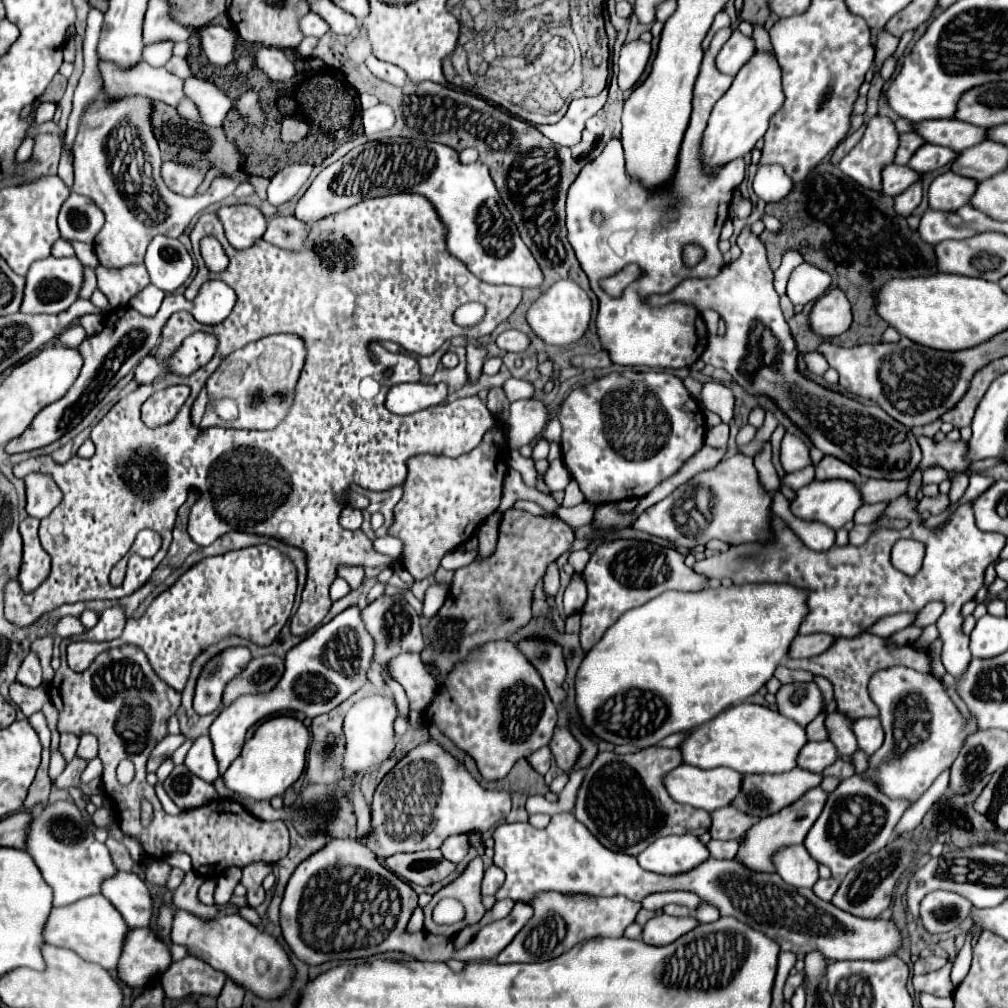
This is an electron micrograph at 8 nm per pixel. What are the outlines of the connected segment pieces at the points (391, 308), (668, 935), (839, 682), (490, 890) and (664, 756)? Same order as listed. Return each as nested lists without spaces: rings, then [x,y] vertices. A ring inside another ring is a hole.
[[[394,193],[392,195],[386,195],[386,197],[378,197],[378,199],[364,199],[364,201],[360,201],[358,205],[354,205],[354,207],[350,207],[350,209],[338,213],[338,215],[328,217],[330,223],[340,223],[338,219],[350,219],[350,227],[348,227],[344,233],[338,233],[338,249],[344,247],[344,251],[346,251],[344,257],[338,257],[338,263],[334,263],[334,261],[320,261],[320,257],[316,257],[316,253],[292,253],[292,251],[286,251],[286,249],[276,249],[274,245],[266,243],[264,239],[258,239],[252,247],[238,251],[238,249],[234,249],[234,247],[226,241],[222,221],[218,219],[216,213],[208,213],[208,215],[202,215],[202,217],[198,219],[196,227],[192,229],[190,234],[193,254],[198,263],[198,272],[186,288],[184,296],[186,299],[192,300],[197,295],[203,283],[210,279],[220,279],[221,281],[226,281],[226,285],[230,285],[230,287],[236,291],[236,297],[238,297],[238,299],[236,299],[236,305],[234,305],[232,313],[230,313],[222,323],[218,323],[218,325],[202,325],[202,323],[198,323],[196,319],[192,319],[192,315],[188,315],[188,311],[178,311],[178,313],[174,313],[174,317],[172,317],[172,319],[164,325],[164,329],[162,329],[162,343],[160,343],[156,355],[158,355],[158,357],[160,357],[160,355],[170,355],[170,353],[172,353],[188,335],[192,335],[194,331],[214,333],[214,335],[218,337],[218,351],[216,351],[214,359],[212,359],[206,367],[202,367],[200,371],[196,371],[196,373],[190,375],[190,377],[166,375],[166,377],[162,377],[162,379],[156,379],[152,385],[146,385],[146,387],[142,385],[142,387],[138,387],[134,393],[130,393],[130,395],[126,395],[124,399],[120,399],[120,401],[92,427],[92,441],[94,441],[94,445],[96,445],[96,453],[94,453],[90,459],[80,459],[80,457],[76,455],[76,457],[72,457],[70,461],[66,461],[64,465],[58,465],[58,463],[52,461],[52,457],[42,455],[42,457],[36,457],[36,459],[22,461],[22,463],[18,463],[18,465],[14,467],[14,475],[20,477],[20,479],[24,479],[24,477],[26,477],[28,473],[32,473],[32,471],[40,471],[40,473],[52,475],[54,481],[58,483],[58,487],[62,489],[64,499],[62,499],[62,503],[50,513],[50,517],[46,517],[46,519],[40,521],[40,541],[42,541],[42,547],[44,547],[44,549],[48,551],[48,555],[52,557],[52,573],[50,573],[50,577],[48,577],[34,593],[24,593],[18,581],[10,581],[10,583],[8,583],[6,599],[4,599],[4,601],[6,601],[6,603],[4,603],[4,613],[6,613],[6,617],[8,617],[12,623],[26,627],[26,625],[34,623],[42,613],[52,611],[54,607],[58,607],[58,605],[62,605],[62,603],[76,603],[76,601],[90,601],[90,599],[120,599],[120,597],[126,597],[126,595],[132,595],[134,591],[138,591],[138,589],[150,579],[152,571],[158,567],[158,563],[166,556],[172,540],[176,513],[178,513],[178,509],[184,505],[190,489],[196,489],[196,491],[198,491],[198,499],[196,503],[192,505],[192,509],[190,509],[190,521],[188,521],[188,535],[192,537],[194,543],[198,543],[198,545],[210,545],[210,543],[214,543],[216,537],[220,537],[220,535],[224,535],[224,533],[228,533],[228,531],[240,529],[240,531],[248,531],[248,533],[252,533],[252,535],[274,537],[274,539],[278,539],[278,541],[282,541],[282,543],[286,543],[286,545],[292,545],[292,547],[296,547],[296,549],[300,549],[300,551],[306,553],[308,579],[306,579],[306,587],[304,587],[304,591],[302,591],[302,603],[300,603],[296,615],[292,617],[292,633],[294,633],[294,635],[306,635],[306,633],[310,633],[312,629],[316,629],[316,627],[320,625],[320,621],[322,621],[322,619],[326,617],[326,613],[330,611],[332,601],[330,601],[328,589],[330,589],[332,581],[336,579],[336,565],[338,565],[338,563],[362,565],[362,567],[366,567],[366,565],[368,565],[368,567],[391,567],[393,565],[393,561],[388,556],[378,553],[373,548],[372,541],[366,537],[366,533],[362,533],[362,531],[348,531],[348,529],[340,527],[338,517],[340,517],[340,511],[344,509],[344,503],[342,503],[338,497],[346,495],[346,493],[350,491],[350,486],[353,483],[364,489],[370,489],[370,491],[382,491],[382,489],[390,489],[390,487],[394,487],[394,485],[400,485],[400,483],[404,481],[404,477],[406,477],[406,461],[408,461],[410,457],[414,457],[414,455],[420,455],[420,453],[434,453],[434,455],[462,455],[462,453],[468,453],[468,451],[472,451],[472,449],[484,439],[484,433],[488,433],[488,431],[496,425],[496,419],[494,419],[492,415],[488,415],[486,405],[484,405],[476,395],[474,395],[474,397],[456,399],[456,401],[446,403],[446,405],[440,405],[440,407],[428,407],[428,409],[422,409],[422,411],[412,413],[412,415],[406,415],[406,417],[400,417],[400,415],[390,413],[390,411],[384,407],[384,399],[386,399],[384,395],[386,395],[393,384],[396,385],[400,382],[407,382],[408,377],[400,377],[400,381],[386,381],[388,378],[385,377],[384,373],[387,370],[386,367],[388,367],[388,357],[390,357],[392,353],[384,349],[382,343],[384,343],[384,341],[394,341],[394,343],[398,343],[400,347],[404,347],[404,349],[408,349],[408,351],[414,351],[414,353],[418,353],[418,355],[432,355],[434,351],[438,351],[438,349],[440,349],[446,341],[450,341],[452,337],[472,337],[472,339],[484,337],[484,335],[492,333],[498,323],[502,323],[504,319],[510,317],[510,313],[516,309],[516,305],[518,305],[520,299],[522,299],[522,289],[518,289],[518,287],[508,287],[508,285],[492,287],[492,285],[488,285],[488,283],[482,283],[478,277],[474,277],[474,275],[468,271],[468,267],[466,267],[464,263],[460,263],[456,257],[448,255],[448,249],[446,249],[446,225],[444,225],[444,221],[440,221],[440,215],[434,211],[434,205],[432,205],[428,199],[424,199],[422,195],[417,193]],[[208,235],[210,235],[210,237],[216,237],[216,239],[222,243],[222,247],[224,247],[224,251],[226,251],[226,255],[228,255],[228,259],[230,259],[228,267],[220,273],[212,273],[209,271],[200,254],[200,239],[204,239],[204,237],[208,237]],[[470,301],[482,303],[482,305],[486,307],[486,315],[484,315],[484,319],[482,319],[480,323],[476,323],[476,327],[460,327],[460,325],[454,323],[454,311],[456,311],[460,305],[470,303]],[[274,333],[298,333],[300,337],[304,337],[304,341],[306,341],[306,345],[308,345],[308,359],[306,359],[306,365],[304,365],[304,369],[302,369],[302,377],[298,379],[298,385],[296,385],[296,401],[294,401],[294,405],[290,407],[290,413],[286,415],[286,419],[284,419],[276,429],[272,429],[272,431],[238,431],[238,429],[224,429],[224,427],[200,429],[198,425],[194,425],[194,423],[192,423],[192,405],[194,405],[196,397],[200,395],[202,387],[206,385],[208,377],[218,369],[220,361],[222,361],[224,357],[228,357],[228,353],[234,353],[236,349],[242,349],[244,345],[248,345],[248,343],[252,343],[252,341],[258,341],[258,339],[262,339],[262,337],[266,337],[266,335],[274,335]],[[174,383],[178,383],[178,385],[188,385],[188,387],[192,389],[186,405],[182,405],[180,413],[176,415],[176,419],[174,419],[170,425],[164,425],[164,427],[158,427],[158,429],[146,429],[146,425],[144,425],[142,419],[140,419],[140,407],[142,407],[142,403],[150,397],[150,393],[162,391],[162,389],[166,389],[166,387],[170,387],[170,385],[174,385]],[[140,529],[152,529],[152,531],[160,533],[160,537],[162,537],[162,547],[160,547],[160,551],[150,559],[142,558],[139,555],[132,555],[128,562],[124,583],[122,583],[120,587],[112,587],[110,581],[108,581],[110,569],[130,551],[130,547],[132,547],[130,543],[136,539],[136,533],[140,533]]]
[[[656,915],[652,917],[642,929],[642,941],[648,945],[670,945],[684,933],[692,931],[698,925],[694,917],[670,917],[670,915]]]
[[[862,633],[860,637],[838,637],[820,657],[810,659],[786,659],[786,667],[790,669],[806,669],[814,675],[824,675],[834,685],[834,697],[838,703],[838,709],[842,713],[848,713],[850,717],[876,717],[878,707],[868,697],[868,679],[874,671],[886,669],[892,665],[906,665],[912,669],[918,669],[922,673],[930,673],[930,659],[924,651],[916,651],[912,647],[900,647],[900,649],[886,649],[886,639],[876,637],[872,633]]]
[[[492,865],[492,867],[486,869],[486,873],[484,873],[482,895],[494,895],[496,889],[500,889],[502,883],[504,883],[504,871],[500,871],[496,865]]]
[[[648,747],[636,753],[628,755],[616,755],[616,753],[598,753],[592,761],[582,787],[578,789],[578,805],[574,807],[574,817],[588,827],[588,831],[608,849],[626,853],[626,855],[640,855],[642,849],[646,849],[654,839],[666,837],[666,835],[704,835],[708,833],[708,825],[712,825],[712,817],[708,811],[680,805],[668,797],[668,791],[664,789],[664,777],[676,769],[680,763],[684,763],[682,753],[678,747]]]

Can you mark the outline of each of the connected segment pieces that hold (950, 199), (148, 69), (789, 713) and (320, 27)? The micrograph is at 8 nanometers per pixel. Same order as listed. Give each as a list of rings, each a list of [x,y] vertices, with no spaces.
[[[946,171],[938,175],[928,191],[930,207],[936,211],[956,211],[964,205],[970,205],[972,193],[976,193],[978,181],[972,181],[970,177],[960,177],[952,171]]]
[[[140,61],[136,67],[126,71],[100,63],[100,73],[104,77],[108,97],[136,93],[164,101],[172,107],[178,107],[178,103],[184,99],[184,81],[176,75],[170,75],[164,67],[152,67],[146,61]]]
[[[814,681],[786,683],[776,693],[778,711],[800,725],[808,725],[824,711],[824,695]]]
[[[308,13],[306,17],[302,17],[300,21],[300,29],[302,33],[308,37],[308,35],[314,35],[314,37],[322,37],[324,33],[328,33],[328,23],[322,19],[322,17],[316,17],[316,13]]]

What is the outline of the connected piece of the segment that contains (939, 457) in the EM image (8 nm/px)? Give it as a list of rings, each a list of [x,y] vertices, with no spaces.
[[[920,439],[922,449],[922,461],[920,467],[926,469],[930,465],[940,465],[946,471],[948,469],[964,469],[964,453],[968,453],[966,441],[942,441],[938,445],[932,443],[932,439]]]

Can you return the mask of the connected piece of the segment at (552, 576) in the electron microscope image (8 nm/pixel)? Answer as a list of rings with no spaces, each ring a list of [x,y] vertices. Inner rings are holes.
[[[552,561],[552,565],[548,565],[544,573],[544,591],[548,595],[556,595],[558,587],[560,587],[560,567],[556,561]]]

